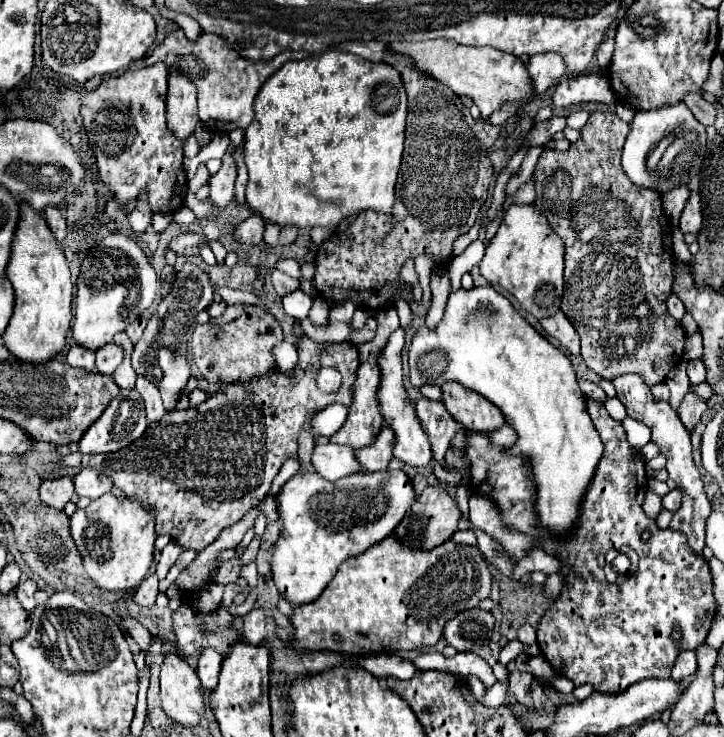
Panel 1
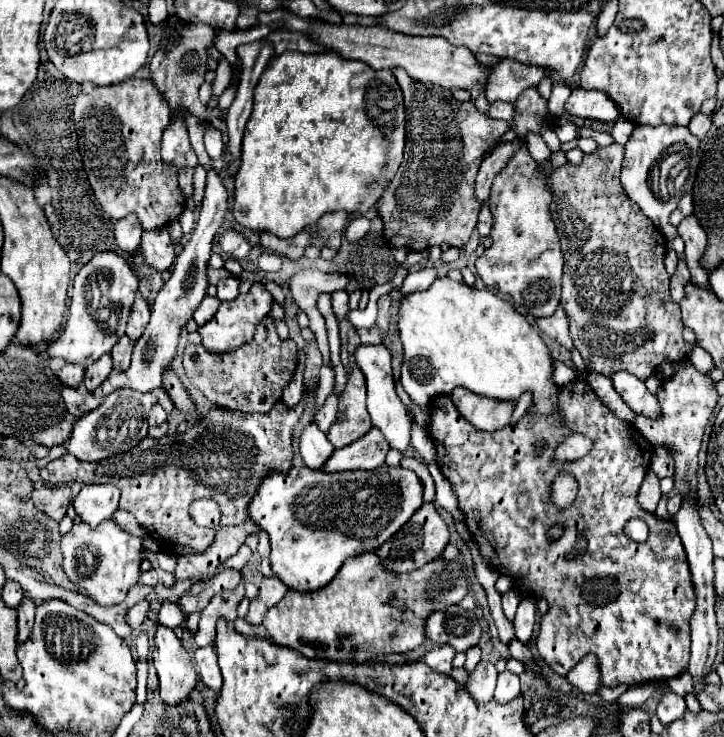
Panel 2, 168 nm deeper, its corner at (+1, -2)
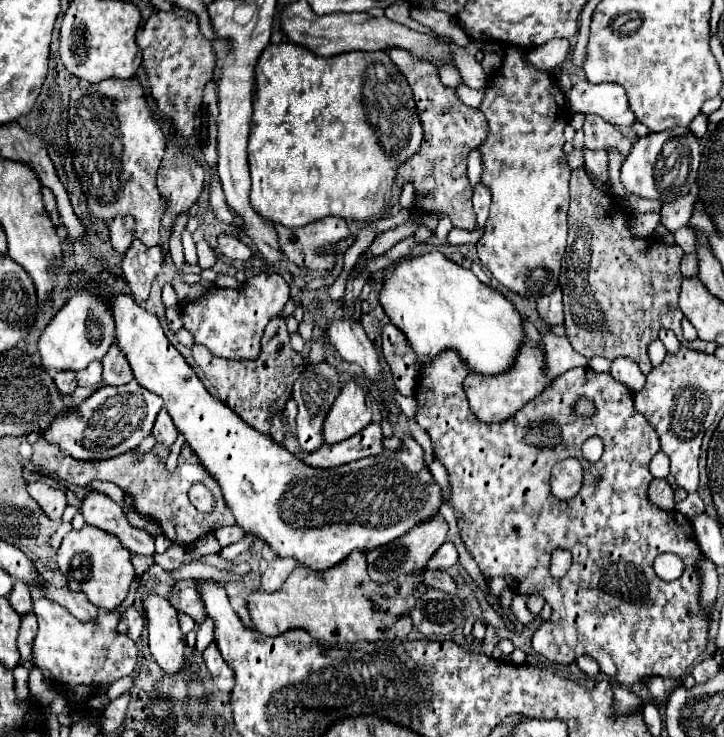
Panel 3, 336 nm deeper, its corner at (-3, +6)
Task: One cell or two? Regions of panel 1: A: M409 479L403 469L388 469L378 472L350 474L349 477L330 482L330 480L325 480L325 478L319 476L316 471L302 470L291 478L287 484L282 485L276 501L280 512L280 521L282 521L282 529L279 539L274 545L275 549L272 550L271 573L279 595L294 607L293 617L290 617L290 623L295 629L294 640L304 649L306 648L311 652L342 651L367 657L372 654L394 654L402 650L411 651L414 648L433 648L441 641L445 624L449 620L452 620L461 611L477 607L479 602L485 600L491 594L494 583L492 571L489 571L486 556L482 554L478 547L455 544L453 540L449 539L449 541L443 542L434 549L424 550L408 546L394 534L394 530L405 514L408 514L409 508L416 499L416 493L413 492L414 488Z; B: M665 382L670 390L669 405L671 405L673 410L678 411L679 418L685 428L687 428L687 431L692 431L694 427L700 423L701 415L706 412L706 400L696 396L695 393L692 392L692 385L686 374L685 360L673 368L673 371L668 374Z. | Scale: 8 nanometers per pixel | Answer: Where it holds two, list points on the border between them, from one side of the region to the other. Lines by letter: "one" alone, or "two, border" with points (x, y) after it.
A: two, border (393, 533), (371, 545), (358, 556), (343, 561), (317, 597), (294, 607)
B: two, border (691, 389), (684, 395), (678, 411)

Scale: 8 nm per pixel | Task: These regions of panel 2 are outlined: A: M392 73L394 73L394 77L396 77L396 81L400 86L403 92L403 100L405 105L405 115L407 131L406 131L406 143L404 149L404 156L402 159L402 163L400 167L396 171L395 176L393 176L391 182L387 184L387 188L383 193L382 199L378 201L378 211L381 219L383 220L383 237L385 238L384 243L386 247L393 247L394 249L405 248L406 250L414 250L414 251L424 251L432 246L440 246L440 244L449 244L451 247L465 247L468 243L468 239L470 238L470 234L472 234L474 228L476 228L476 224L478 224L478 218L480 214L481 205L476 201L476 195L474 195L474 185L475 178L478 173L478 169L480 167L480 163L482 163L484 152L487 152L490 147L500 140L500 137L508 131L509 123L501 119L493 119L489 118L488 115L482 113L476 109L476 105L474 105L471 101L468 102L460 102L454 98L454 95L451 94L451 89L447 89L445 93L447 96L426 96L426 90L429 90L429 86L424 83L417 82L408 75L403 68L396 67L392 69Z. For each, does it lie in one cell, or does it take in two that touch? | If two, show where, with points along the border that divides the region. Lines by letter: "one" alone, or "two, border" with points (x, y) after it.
A: one

